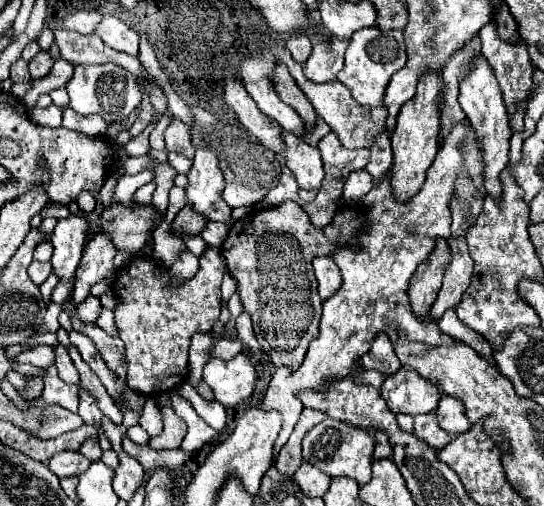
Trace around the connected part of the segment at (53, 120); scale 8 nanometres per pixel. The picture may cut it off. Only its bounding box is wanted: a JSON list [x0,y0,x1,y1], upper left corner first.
[30,105,64,127]

